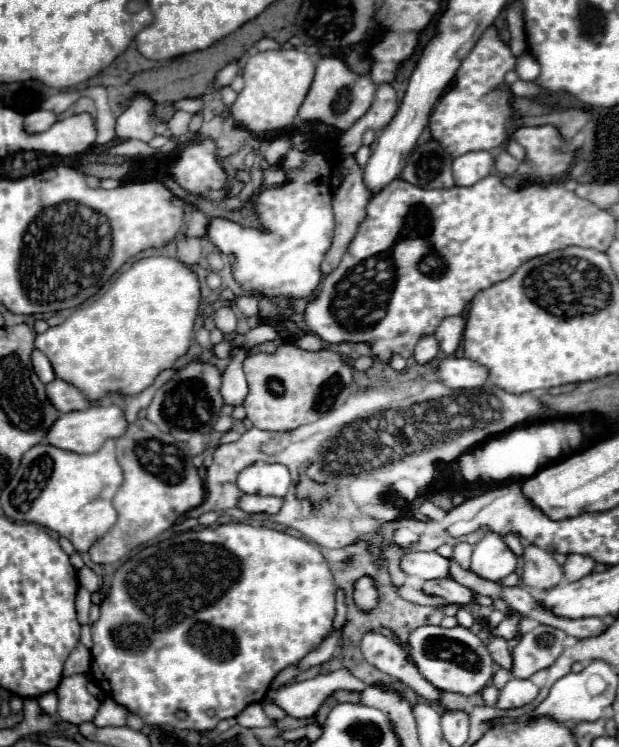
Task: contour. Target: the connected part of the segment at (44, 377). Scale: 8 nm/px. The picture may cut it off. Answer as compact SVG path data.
M34 350L34 352L32 352L32 362L34 362L34 370L36 370L38 378L40 378L44 384L48 384L48 382L52 382L52 380L56 378L56 376L54 376L54 370L52 370L52 366L50 366L50 362L48 362L48 358L46 358L42 352Z

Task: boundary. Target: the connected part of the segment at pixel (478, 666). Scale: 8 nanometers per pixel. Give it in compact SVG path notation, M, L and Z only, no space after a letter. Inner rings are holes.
M420 626L410 634L408 640L410 658L414 660L420 674L432 682L438 690L454 692L462 696L478 694L492 680L492 656L486 644L472 634L468 628L442 628L442 626Z

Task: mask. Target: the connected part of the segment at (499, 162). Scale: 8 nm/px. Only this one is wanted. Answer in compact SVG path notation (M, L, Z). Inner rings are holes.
M502 150L502 152L496 156L496 168L498 168L498 172L502 172L504 176L512 176L512 174L516 174L516 170L518 170L518 160L514 160L510 154L506 154L506 150Z

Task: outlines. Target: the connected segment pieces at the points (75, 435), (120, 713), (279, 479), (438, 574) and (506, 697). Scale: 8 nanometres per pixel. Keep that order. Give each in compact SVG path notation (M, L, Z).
M108 404L108 406L90 406L88 410L74 410L68 412L64 416L60 416L54 424L52 430L48 430L48 438L46 442L50 446L62 448L62 450L72 450L76 454L92 454L96 450L100 450L100 446L104 444L106 438L118 438L126 432L126 418L124 412L116 406L116 404Z
M108 698L98 710L98 714L94 718L94 726L114 726L114 728L126 726L126 714L128 714L128 710L124 706L120 706L112 698Z
M256 462L244 468L238 476L238 488L244 494L284 498L288 492L288 486L290 486L290 472L282 464Z
M408 552L402 558L402 570L422 580L440 580L450 576L450 558L438 552Z
M512 678L502 690L500 690L500 696L498 696L498 702L496 706L498 708L518 708L518 706L524 706L528 702L532 702L536 696L538 696L538 686L532 682L532 680L516 680Z

